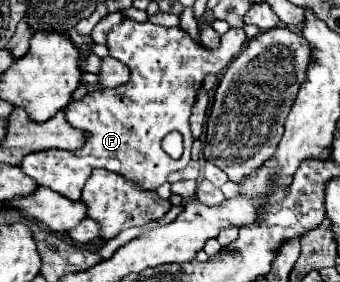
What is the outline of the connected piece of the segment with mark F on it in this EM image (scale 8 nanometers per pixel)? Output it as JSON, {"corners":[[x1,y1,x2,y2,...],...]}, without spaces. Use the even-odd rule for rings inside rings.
{"corners":[[125,20,109,32,107,48,113,58,121,60,131,70,129,82,111,90,93,90,79,102,73,100,65,108,65,116,75,128,89,132,85,146,79,150,53,148,49,152,31,152,21,162,23,172,39,186,47,186,69,200,81,198,81,190,93,168,119,172,141,188,155,190,167,182,171,172,183,170,191,160,193,136,189,130,189,116,203,78,207,74,221,74,231,60,239,56,245,42,245,32,231,28,221,36,217,50,207,50,195,44,181,28],[173,130,181,132,185,142,185,152,179,160,173,160,161,148,163,136]]}

